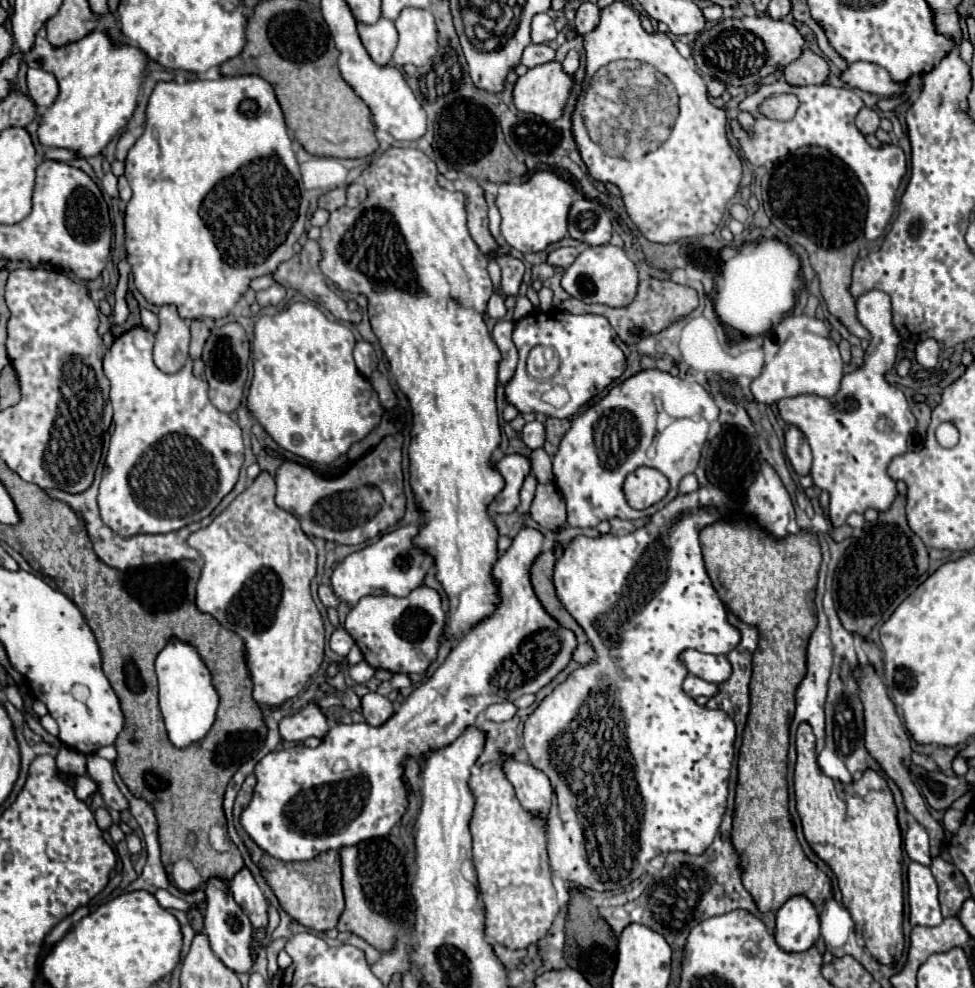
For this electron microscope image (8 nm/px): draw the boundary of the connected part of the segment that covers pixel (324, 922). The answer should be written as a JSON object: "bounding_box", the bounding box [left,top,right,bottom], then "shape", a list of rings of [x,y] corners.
{"bounding_box":[243,836,343,932],"shape":[[[243,836],[243,842],[253,858],[253,862],[263,870],[265,882],[271,886],[273,894],[277,896],[281,908],[299,924],[317,930],[327,932],[337,926],[337,920],[343,912],[343,890],[341,890],[341,862],[339,854],[329,850],[325,854],[319,854],[317,858],[309,862],[283,862],[277,858],[271,858],[265,854],[259,846],[255,846],[247,836]]]}

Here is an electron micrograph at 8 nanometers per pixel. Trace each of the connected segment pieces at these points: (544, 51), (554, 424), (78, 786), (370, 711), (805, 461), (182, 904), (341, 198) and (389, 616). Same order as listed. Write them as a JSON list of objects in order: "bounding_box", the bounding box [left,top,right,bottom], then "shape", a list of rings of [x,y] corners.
[{"bounding_box":[521,44,555,68],"shape":[[[529,44],[529,46],[523,50],[521,62],[523,62],[527,68],[533,68],[533,66],[551,62],[553,58],[555,58],[555,50],[551,50],[547,44]]]},{"bounding_box":[545,418,569,456],"shape":[[[545,418],[545,428],[547,428],[547,440],[545,440],[545,452],[549,456],[553,456],[559,448],[561,438],[565,436],[565,432],[569,430],[569,420],[559,420],[559,418]]]},{"bounding_box":[75,776,97,800],"shape":[[[75,776],[75,794],[79,800],[87,800],[97,790],[97,784],[87,776]]]},{"bounding_box":[361,692,395,726],"shape":[[[367,692],[367,694],[361,698],[361,710],[363,710],[365,720],[367,720],[371,726],[383,724],[383,722],[389,720],[391,714],[395,712],[395,710],[393,710],[393,704],[389,702],[389,698],[385,698],[385,696],[377,694],[377,692]]]},{"bounding_box":[785,426,811,476],"shape":[[[789,426],[789,430],[785,432],[785,454],[787,454],[793,470],[799,476],[809,474],[809,470],[811,470],[811,448],[809,448],[809,442],[805,440],[805,436],[795,426]]]},{"bounding_box":[155,890,205,912],"shape":[[[157,890],[155,892],[155,898],[157,902],[163,906],[163,908],[177,908],[177,910],[183,910],[183,912],[189,912],[191,908],[199,908],[199,910],[205,910],[205,902],[199,902],[199,904],[189,904],[181,898],[175,898],[173,894],[169,894],[167,890]]]},{"bounding_box":[319,188,347,212],"shape":[[[335,188],[335,190],[327,192],[327,194],[323,194],[319,198],[319,208],[325,208],[325,210],[333,212],[333,210],[345,206],[345,194],[347,194],[345,188]]]},{"bounding_box":[345,586,447,674],"shape":[[[419,586],[405,598],[389,594],[361,598],[357,606],[347,614],[345,630],[359,644],[363,658],[373,668],[401,674],[423,674],[437,658],[445,620],[447,614],[441,608],[439,594],[433,588]]]}]

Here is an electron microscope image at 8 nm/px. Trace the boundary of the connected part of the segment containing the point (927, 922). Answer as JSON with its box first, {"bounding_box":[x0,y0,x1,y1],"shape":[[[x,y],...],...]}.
{"bounding_box":[907,862,943,926],"shape":[[[911,862],[907,870],[909,882],[909,906],[911,906],[911,924],[913,926],[939,926],[943,922],[939,900],[937,900],[937,882],[931,870],[923,864]]]}

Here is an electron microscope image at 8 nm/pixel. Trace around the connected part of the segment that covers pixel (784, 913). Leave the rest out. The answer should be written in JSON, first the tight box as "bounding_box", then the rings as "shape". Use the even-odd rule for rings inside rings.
{"bounding_box":[775,896,819,952],"shape":[[[805,896],[787,900],[777,912],[775,940],[785,952],[807,952],[819,938],[819,918]]]}

